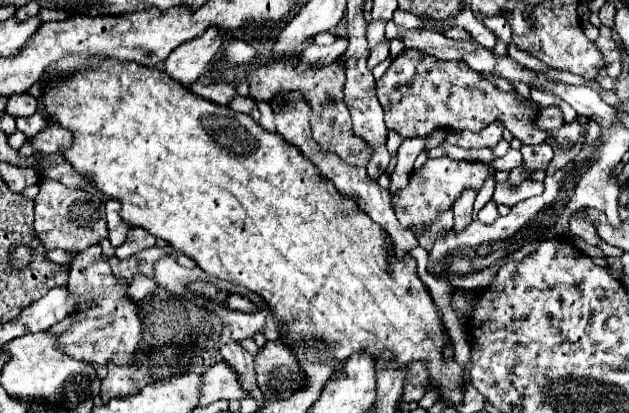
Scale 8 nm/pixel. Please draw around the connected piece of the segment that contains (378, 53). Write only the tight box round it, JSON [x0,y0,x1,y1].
[368,43,390,69]

